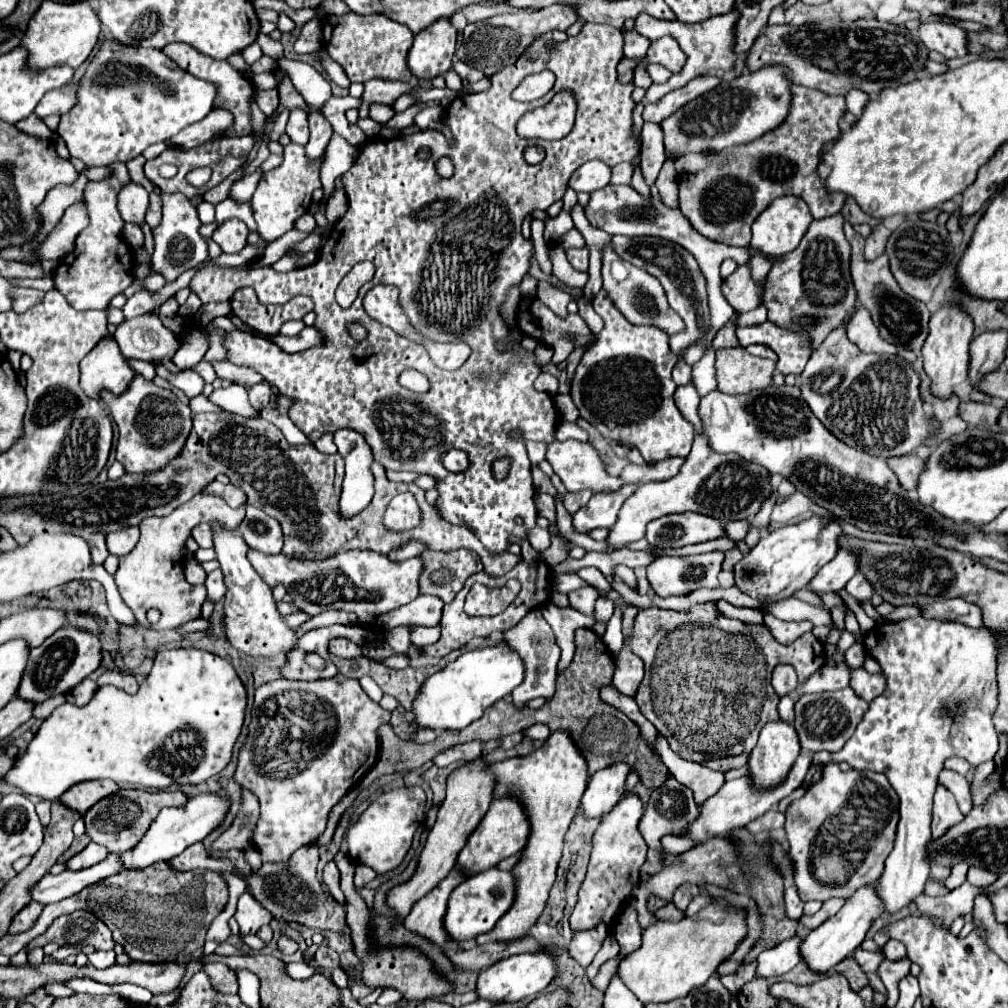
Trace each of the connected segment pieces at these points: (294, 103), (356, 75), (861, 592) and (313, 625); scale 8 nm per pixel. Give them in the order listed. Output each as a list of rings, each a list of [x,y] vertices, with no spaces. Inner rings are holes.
[[[285,78],[285,80],[279,84],[279,106],[277,106],[275,114],[271,114],[271,116],[265,120],[265,124],[267,124],[269,120],[273,120],[277,114],[281,114],[283,110],[291,112],[293,108],[301,108],[301,110],[305,110],[305,112],[311,112],[311,108],[309,108],[307,102],[303,100],[303,96],[293,88],[291,80]]]
[[[353,12],[345,16],[325,16],[321,26],[329,56],[343,66],[351,82],[367,82],[373,78],[409,82],[413,78],[411,70],[407,68],[407,52],[413,44],[413,34],[405,26],[389,20],[383,14],[359,16]]]
[[[857,572],[845,586],[845,590],[857,598],[857,600],[869,600],[873,594],[873,586],[869,584],[869,580],[865,580],[865,576],[861,572]]]
[[[325,610],[325,612],[312,617],[300,625],[295,629],[295,632],[297,637],[300,637],[312,629],[328,627],[333,624],[353,625],[356,623],[358,623],[358,618],[354,613],[347,613],[340,610]]]

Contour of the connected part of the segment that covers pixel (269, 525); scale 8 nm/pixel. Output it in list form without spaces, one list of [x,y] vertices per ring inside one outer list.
[[[247,506],[247,516],[241,524],[241,534],[249,548],[257,548],[263,554],[279,554],[283,548],[281,524],[253,506]]]

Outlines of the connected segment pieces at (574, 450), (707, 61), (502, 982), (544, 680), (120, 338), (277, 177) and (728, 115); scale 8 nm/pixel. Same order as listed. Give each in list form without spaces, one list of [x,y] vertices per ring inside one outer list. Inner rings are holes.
[[[565,440],[565,442],[553,442],[547,446],[547,460],[553,466],[555,474],[561,478],[567,492],[579,492],[579,490],[593,490],[597,492],[617,492],[623,488],[623,480],[609,476],[605,470],[605,462],[597,456],[597,450],[589,442],[577,442],[577,440]]]
[[[727,12],[727,14],[721,14],[721,16],[711,16],[703,22],[695,22],[695,24],[685,24],[685,22],[679,22],[679,20],[657,20],[657,18],[651,18],[651,16],[645,16],[641,14],[639,18],[635,18],[635,30],[649,38],[649,40],[657,40],[661,36],[671,36],[679,42],[681,50],[687,54],[687,64],[685,64],[685,70],[681,70],[679,74],[673,74],[665,84],[651,84],[645,98],[647,102],[659,102],[665,94],[677,90],[677,88],[683,88],[689,80],[701,76],[701,74],[709,74],[713,70],[733,70],[735,62],[731,62],[731,56],[733,56],[733,24],[737,22],[737,12]]]
[[[535,952],[535,954],[517,954],[503,958],[483,970],[477,980],[477,992],[479,998],[485,1000],[505,1000],[505,1002],[517,1002],[521,998],[527,998],[531,994],[543,992],[559,974],[559,968],[555,964],[555,956],[549,952]]]
[[[535,608],[533,612],[529,612],[513,630],[505,632],[505,642],[513,648],[517,648],[517,652],[521,654],[521,658],[525,658],[525,680],[521,686],[517,686],[513,690],[513,702],[523,708],[527,700],[539,698],[539,696],[553,696],[553,688],[555,688],[555,676],[557,676],[557,664],[559,664],[559,656],[561,650],[555,642],[555,634],[551,630],[551,626],[545,622],[543,614],[539,608]]]
[[[145,314],[137,318],[123,320],[115,330],[115,340],[121,346],[125,358],[139,360],[163,360],[171,372],[179,372],[171,364],[171,356],[177,350],[177,336],[161,324],[157,314]]]
[[[293,142],[287,144],[283,156],[285,156],[285,160],[279,168],[263,174],[263,180],[259,182],[259,186],[251,198],[253,216],[257,222],[257,234],[267,244],[295,228],[295,220],[299,216],[303,216],[311,206],[311,192],[315,188],[321,188],[319,166],[317,166],[319,162],[311,164],[307,160],[305,148],[301,144],[293,144]]]
[[[761,68],[751,74],[741,74],[733,80],[723,80],[717,88],[683,106],[673,116],[661,122],[665,134],[665,148],[671,154],[689,152],[719,152],[729,146],[747,144],[761,138],[765,132],[781,126],[787,116],[791,82],[783,68]]]

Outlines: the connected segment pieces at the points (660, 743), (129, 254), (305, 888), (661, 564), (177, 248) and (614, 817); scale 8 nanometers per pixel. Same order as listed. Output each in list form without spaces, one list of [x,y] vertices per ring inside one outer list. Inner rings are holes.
[[[661,734],[658,735],[656,748],[670,773],[681,784],[685,784],[687,788],[693,790],[694,800],[697,804],[703,804],[725,784],[725,776],[721,772],[713,772],[709,768],[699,766],[699,763],[689,762],[677,756]]]
[[[111,164],[109,168],[109,178],[87,184],[85,200],[91,224],[79,234],[73,254],[65,256],[53,274],[55,290],[59,290],[75,310],[107,310],[111,298],[133,282],[133,250],[121,238],[125,222],[117,212],[117,188],[129,182],[129,172],[125,164]]]
[[[303,846],[293,856],[285,862],[263,862],[263,866],[257,870],[257,874],[249,874],[243,880],[247,882],[249,892],[253,898],[267,910],[275,920],[283,922],[297,922],[307,928],[315,930],[329,930],[329,932],[341,932],[345,928],[345,908],[337,904],[331,896],[325,896],[321,892],[313,892],[311,898],[311,888],[309,888],[309,872],[307,870],[297,870],[299,860],[311,858],[311,850],[317,850],[317,846]]]
[[[707,552],[699,556],[659,556],[655,562],[647,566],[647,580],[657,596],[683,596],[697,588],[719,588],[719,572],[721,572],[723,552]]]
[[[183,194],[163,196],[163,218],[161,224],[153,228],[151,270],[161,274],[167,284],[175,282],[185,270],[191,270],[207,260],[207,242],[199,234],[199,226],[201,222],[197,218],[197,210]]]
[[[627,792],[611,812],[607,812],[593,834],[593,852],[585,882],[579,892],[579,902],[571,914],[571,930],[585,930],[597,926],[599,920],[613,920],[615,912],[621,914],[623,904],[631,896],[635,884],[639,884],[639,868],[645,862],[645,840],[637,830],[637,824],[643,816],[643,802],[637,794]],[[617,900],[617,902],[615,902]]]

